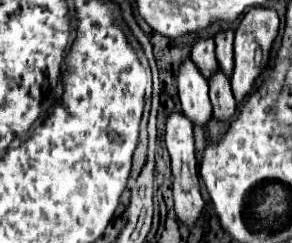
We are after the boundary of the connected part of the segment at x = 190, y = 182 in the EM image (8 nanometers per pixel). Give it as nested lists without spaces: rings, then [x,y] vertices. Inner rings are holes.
[[[172,110],[166,120],[166,148],[172,158],[172,174],[174,174],[174,208],[178,218],[184,224],[194,224],[204,208],[204,200],[198,188],[198,168],[194,156],[194,136],[192,136],[192,122],[184,118],[184,112]]]

